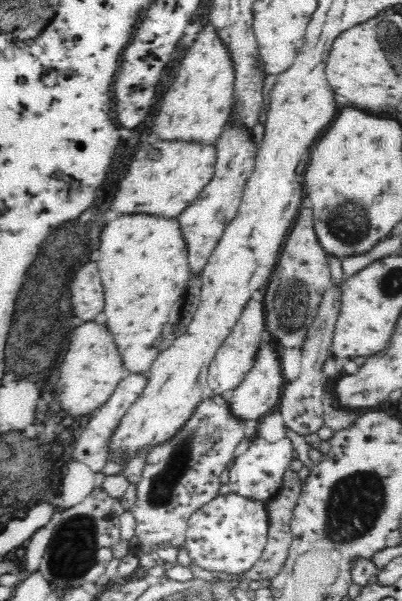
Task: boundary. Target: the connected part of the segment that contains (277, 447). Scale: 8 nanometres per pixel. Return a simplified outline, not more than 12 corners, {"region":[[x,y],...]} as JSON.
{"region":[[284,437],[252,439],[229,466],[235,494],[265,501],[293,459]]}

